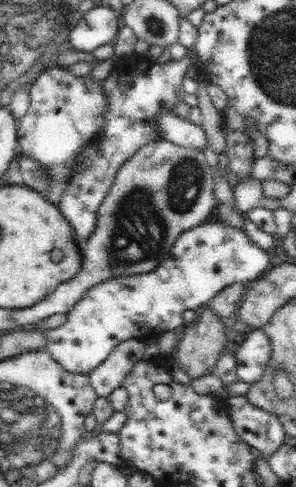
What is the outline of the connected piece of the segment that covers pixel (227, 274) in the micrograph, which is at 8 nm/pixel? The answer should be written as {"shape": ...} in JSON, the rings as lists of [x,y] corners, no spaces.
{"shape":[[[209,219],[200,226],[185,230],[173,244],[169,256],[162,263],[145,274],[132,276],[114,276],[109,280],[92,286],[84,297],[69,310],[67,321],[56,329],[47,329],[45,348],[65,370],[72,373],[88,374],[101,364],[109,353],[124,340],[136,338],[146,343],[158,340],[165,331],[174,331],[184,325],[183,313],[209,304],[221,290],[233,283],[250,284],[261,277],[269,268],[270,256],[257,247],[247,237],[243,229],[231,227],[219,221]]]}

